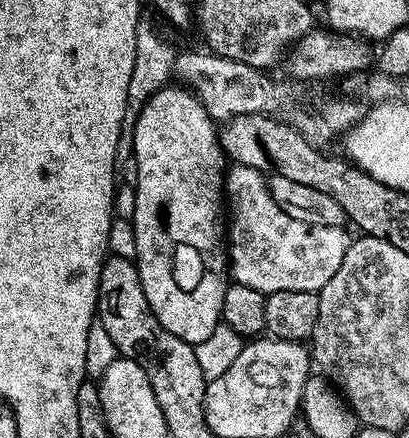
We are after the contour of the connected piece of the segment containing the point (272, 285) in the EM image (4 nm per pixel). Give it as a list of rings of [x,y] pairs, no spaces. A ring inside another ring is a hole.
[[[235,164],[227,167],[223,191],[230,211],[226,254],[230,259],[230,278],[235,285],[254,288],[267,296],[274,292],[314,294],[329,283],[341,267],[350,241],[344,226],[322,228],[286,216],[274,200],[269,179],[260,172],[242,172]]]

